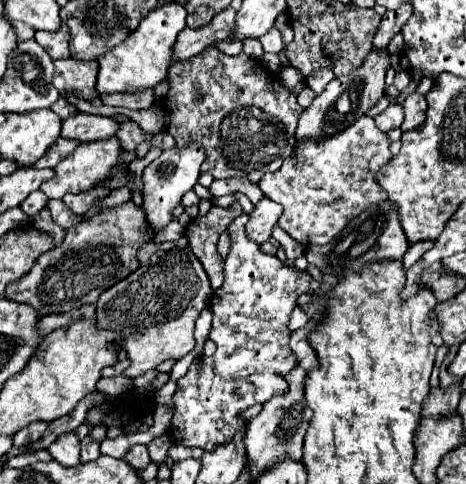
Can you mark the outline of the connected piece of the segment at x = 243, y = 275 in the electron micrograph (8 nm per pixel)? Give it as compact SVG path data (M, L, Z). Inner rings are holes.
M240 214L228 226L232 248L224 264L224 284L214 290L210 300L212 330L210 340L216 342L214 356L200 356L178 380L174 394L174 418L170 438L174 444L198 446L212 452L228 444L246 428L242 412L254 404L264 404L276 394L288 392L286 374L298 366L288 344L290 314L300 294L310 290L312 276L286 266L276 256L266 254L246 236L248 214Z

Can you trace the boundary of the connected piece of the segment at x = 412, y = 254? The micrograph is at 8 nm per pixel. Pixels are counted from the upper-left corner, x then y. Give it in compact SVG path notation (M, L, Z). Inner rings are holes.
M424 240L424 242L420 242L420 244L412 244L410 248L408 248L408 252L404 254L404 258L402 258L402 264L404 264L404 268L408 270L408 268L412 268L418 260L420 260L420 256L426 252L426 250L430 250L432 248L432 240Z

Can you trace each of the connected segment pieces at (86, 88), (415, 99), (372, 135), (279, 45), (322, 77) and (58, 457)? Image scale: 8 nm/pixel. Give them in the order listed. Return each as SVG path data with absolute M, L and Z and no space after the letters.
M74 58L56 60L54 62L54 80L52 84L60 92L74 92L76 96L84 100L94 100L98 96L96 92L96 76L98 76L98 62L82 62Z
M418 92L414 94L408 94L408 98L404 100L404 122L400 126L402 132L408 132L408 130L416 130L424 124L426 120L426 98Z
M360 116L356 124L338 136L320 142L304 140L298 152L284 160L280 170L268 172L258 186L268 198L284 206L278 226L298 244L310 248L314 244L328 244L328 240L334 240L348 226L348 220L386 200L376 174L390 158L390 138L376 128L370 116Z
M272 28L270 32L266 32L266 34L260 36L258 40L262 42L264 52L274 52L274 54L278 54L278 52L282 52L282 48L284 48L282 36L280 36L280 32L278 32L276 28Z
M322 68L322 70L316 70L314 76L310 76L310 78L306 80L306 84L308 84L316 94L322 94L322 90L326 88L326 84L328 84L332 78L334 78L332 70L330 70L330 68Z
M68 432L68 434L62 434L58 436L48 452L52 454L52 458L58 462L58 464L64 464L66 468L72 468L76 464L80 464L80 440L76 438L74 432Z

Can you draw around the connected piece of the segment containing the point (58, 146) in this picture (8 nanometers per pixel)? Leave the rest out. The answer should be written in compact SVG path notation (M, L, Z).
M60 138L60 140L56 140L56 144L52 144L52 148L44 154L44 160L40 160L40 164L34 164L34 168L52 168L52 166L56 166L60 160L64 160L68 154L72 154L78 146L80 146L80 140Z

